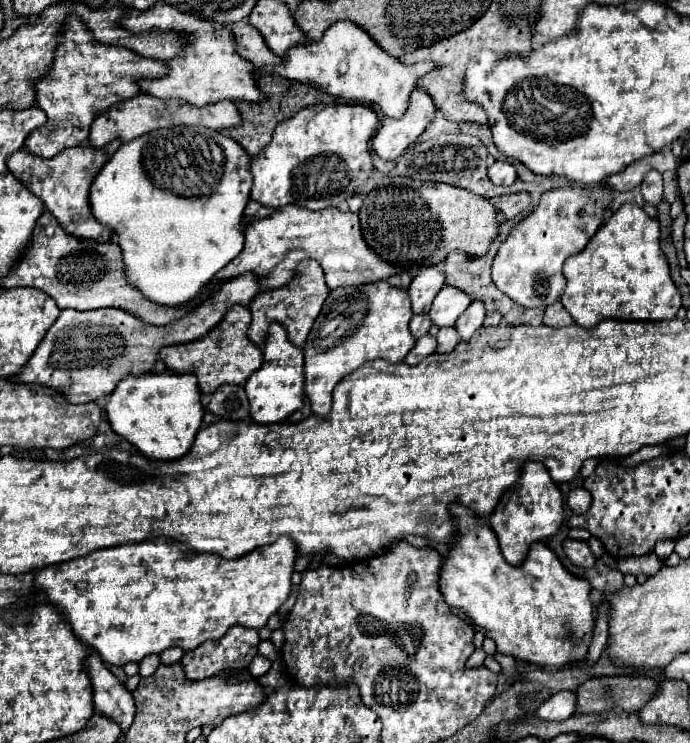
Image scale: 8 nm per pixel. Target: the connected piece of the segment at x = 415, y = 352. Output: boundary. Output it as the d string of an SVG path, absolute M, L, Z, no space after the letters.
M426 335L426 337L422 337L422 339L416 341L416 345L410 349L410 353L406 355L404 361L406 361L408 365L416 365L416 363L420 363L424 357L428 357L430 353L434 353L434 349L436 349L436 337Z

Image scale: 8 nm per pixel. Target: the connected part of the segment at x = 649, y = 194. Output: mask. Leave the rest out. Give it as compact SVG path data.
M650 171L642 181L642 195L644 201L650 205L658 205L662 201L662 175L658 171Z

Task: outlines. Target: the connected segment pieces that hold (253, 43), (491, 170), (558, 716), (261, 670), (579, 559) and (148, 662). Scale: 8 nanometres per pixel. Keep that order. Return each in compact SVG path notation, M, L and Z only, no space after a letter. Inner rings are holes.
M248 19L234 23L232 31L234 31L234 37L238 41L238 53L246 61L250 61L256 69L262 69L266 65L278 65L284 61L284 57L278 57L268 49L262 35L254 27L248 25Z
M494 161L494 165L488 167L488 177L494 185L512 185L518 179L518 173L516 173L512 163Z
M560 691L552 695L548 701L544 701L534 715L538 719L546 721L564 721L574 713L574 693L572 691Z
M256 655L254 661L250 663L250 673L256 675L256 677L262 677L268 669L270 669L270 661L266 657L262 657L262 655Z
M566 539L566 541L564 541L564 551L566 551L568 559L570 559L574 565L580 565L580 567L592 567L592 565L596 563L596 557L594 557L594 553L590 551L588 541Z
M160 655L144 657L144 661L140 663L140 675L150 677L150 673L154 673L154 669L158 669L158 665L160 665Z

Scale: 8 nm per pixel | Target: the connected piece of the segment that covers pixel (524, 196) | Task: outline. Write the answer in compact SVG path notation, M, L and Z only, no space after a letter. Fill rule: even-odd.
M512 193L512 195L502 195L496 201L496 207L500 213L504 213L506 219L514 219L522 211L526 211L530 207L530 203L532 203L532 199L528 193Z

